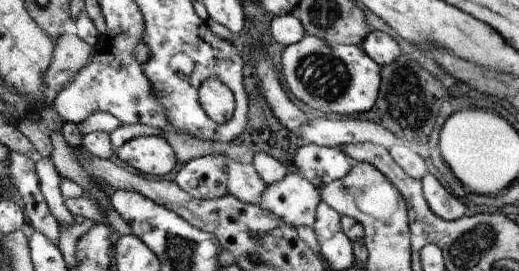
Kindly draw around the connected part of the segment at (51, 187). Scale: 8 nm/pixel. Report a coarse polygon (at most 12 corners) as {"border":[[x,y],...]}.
{"border":[[36,159],[41,194],[59,225],[73,224],[51,159]]}

